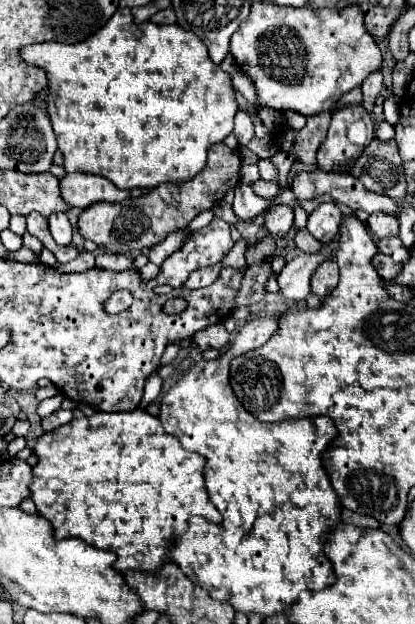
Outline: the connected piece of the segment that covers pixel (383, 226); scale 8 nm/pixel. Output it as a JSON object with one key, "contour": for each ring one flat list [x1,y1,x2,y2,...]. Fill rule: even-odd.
{"contour":[[373,212,367,222,369,222,371,230,377,234,377,238,397,236,397,234,399,234,399,218,397,218,397,214]]}

